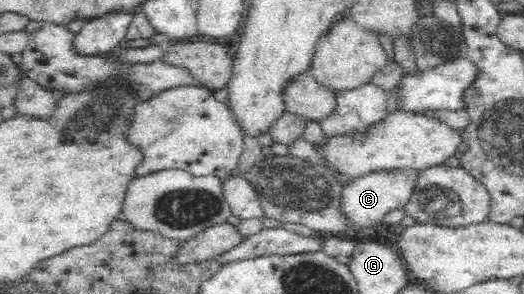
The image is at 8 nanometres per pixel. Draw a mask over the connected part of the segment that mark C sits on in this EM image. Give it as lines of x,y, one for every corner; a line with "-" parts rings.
395,168
395,170
375,170
359,176
348,186
344,187
342,206
344,214
349,215
356,223
354,230
377,226
382,222
383,216
395,209
403,209
405,202
415,193
422,174
420,168

